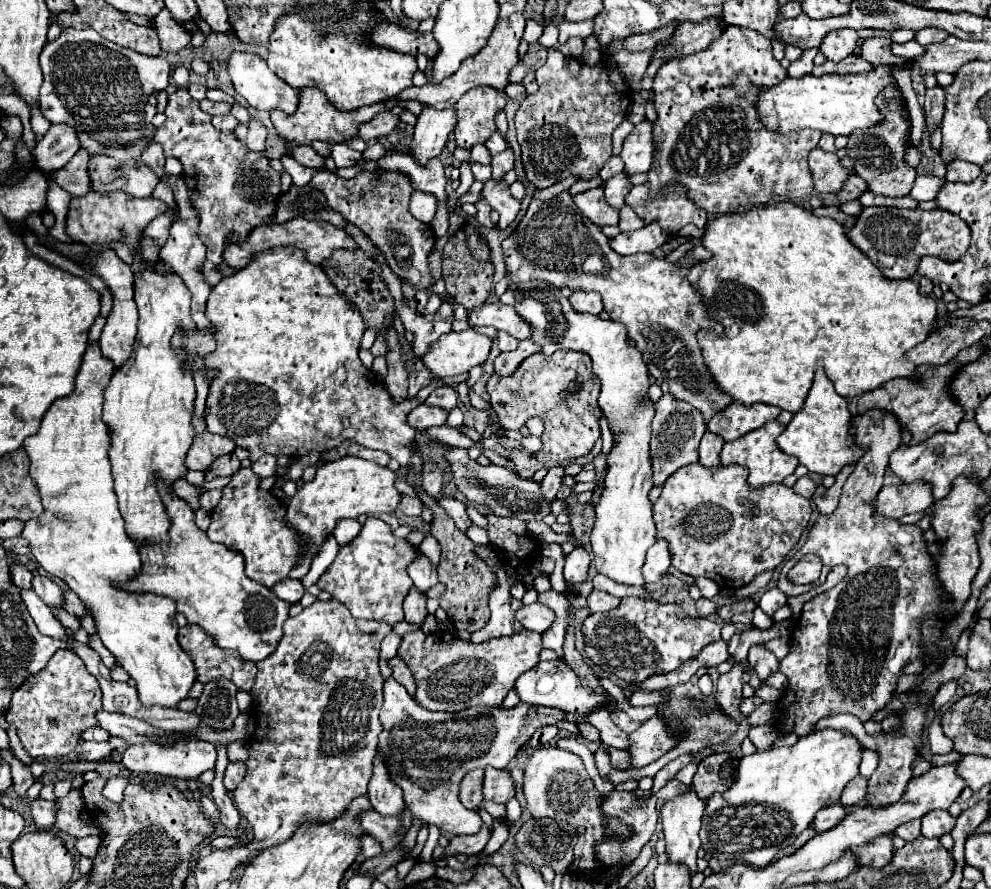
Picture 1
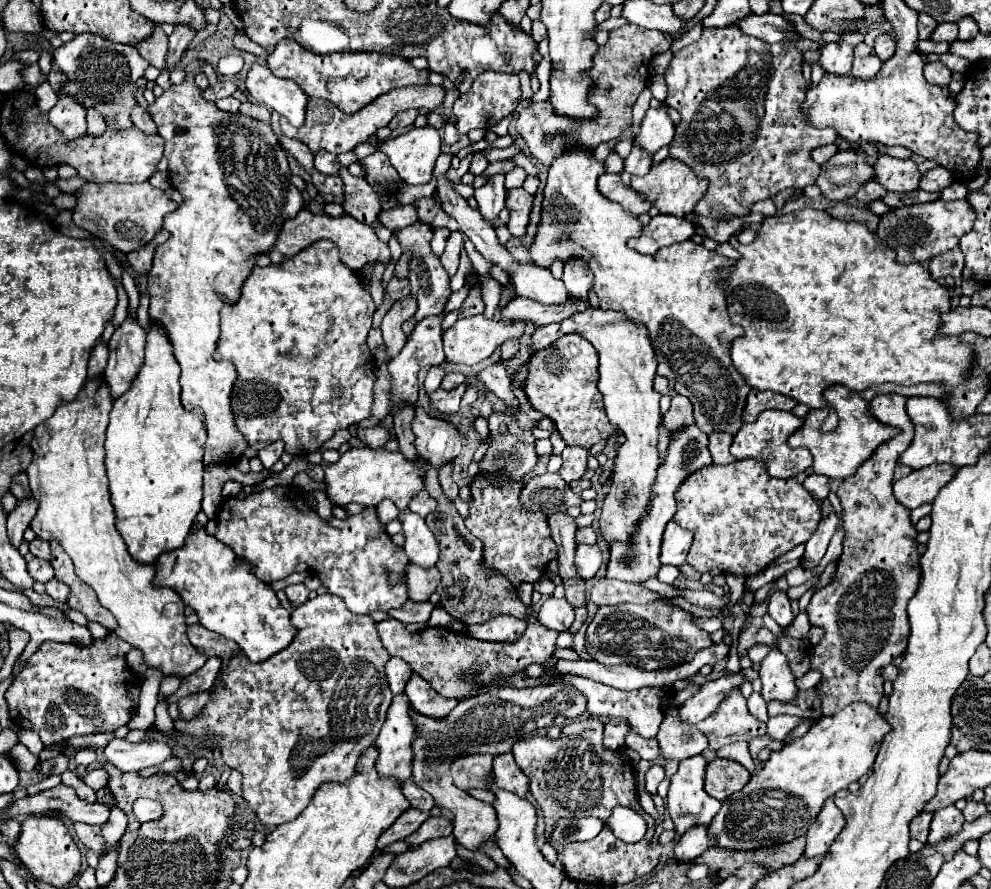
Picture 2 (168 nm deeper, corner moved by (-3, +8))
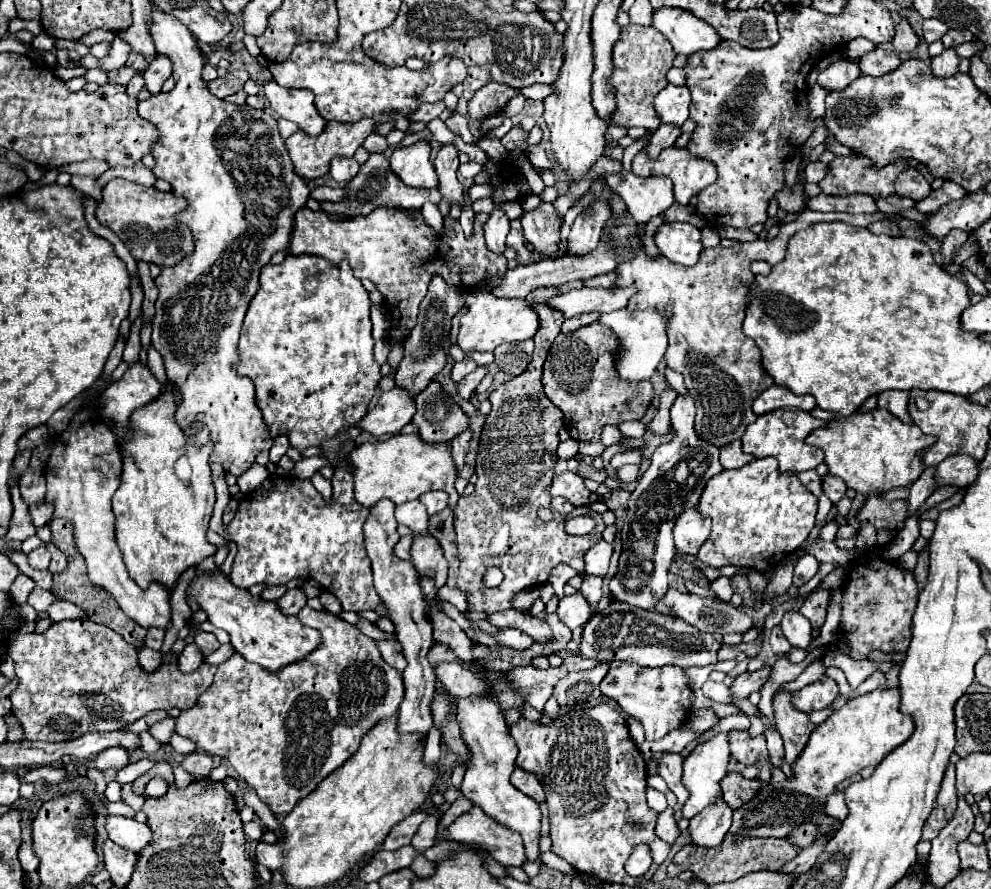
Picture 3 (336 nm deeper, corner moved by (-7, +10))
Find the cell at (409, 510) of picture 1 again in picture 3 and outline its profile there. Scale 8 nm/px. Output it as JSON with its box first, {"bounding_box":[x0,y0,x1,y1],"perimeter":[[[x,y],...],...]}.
{"bounding_box":[420,492,448,516],"perimeter":[[[426,492],[426,494],[420,496],[420,502],[428,508],[428,514],[432,516],[432,514],[438,514],[440,510],[446,508],[448,494],[444,494],[444,492]]]}

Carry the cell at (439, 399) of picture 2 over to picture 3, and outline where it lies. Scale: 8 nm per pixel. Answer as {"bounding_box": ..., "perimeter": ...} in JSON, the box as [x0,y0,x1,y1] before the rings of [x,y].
{"bounding_box":[458,366,488,398],"perimeter":[[[478,366],[472,374],[468,374],[462,382],[458,382],[458,394],[462,396],[462,398],[470,398],[470,394],[472,394],[472,390],[480,384],[480,380],[484,378],[488,374],[488,370],[484,368],[484,366]]]}

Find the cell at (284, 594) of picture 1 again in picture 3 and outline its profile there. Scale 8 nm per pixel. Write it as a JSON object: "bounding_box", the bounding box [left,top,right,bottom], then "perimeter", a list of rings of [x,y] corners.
{"bounding_box":[278,588,306,616],"perimeter":[[[300,588],[288,590],[288,592],[278,600],[278,606],[280,606],[280,610],[282,610],[286,616],[296,616],[304,604],[306,604],[306,596],[304,596],[304,592],[302,592]]]}

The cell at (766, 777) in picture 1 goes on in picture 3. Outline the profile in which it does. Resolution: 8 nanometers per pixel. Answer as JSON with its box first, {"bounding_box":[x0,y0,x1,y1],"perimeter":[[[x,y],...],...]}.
{"bounding_box":[730,686,912,838],"perimeter":[[[886,686],[882,690],[852,698],[812,732],[804,752],[792,766],[794,780],[764,786],[752,802],[734,812],[730,832],[752,838],[786,838],[804,822],[814,822],[820,816],[826,796],[836,790],[838,780],[844,782],[852,775],[860,773],[862,768],[880,764],[884,754],[892,752],[896,746],[904,744],[912,736],[912,730],[912,718],[900,712],[898,686]]]}

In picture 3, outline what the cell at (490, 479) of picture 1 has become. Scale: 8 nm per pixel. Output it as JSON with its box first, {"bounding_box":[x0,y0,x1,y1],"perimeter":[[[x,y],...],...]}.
{"bounding_box":[550,472,592,506],"perimeter":[[[564,472],[564,474],[558,474],[552,482],[552,488],[550,488],[550,494],[552,496],[564,496],[568,498],[574,506],[584,506],[584,504],[590,504],[590,496],[592,492],[584,486],[584,478],[572,474],[572,472]]]}

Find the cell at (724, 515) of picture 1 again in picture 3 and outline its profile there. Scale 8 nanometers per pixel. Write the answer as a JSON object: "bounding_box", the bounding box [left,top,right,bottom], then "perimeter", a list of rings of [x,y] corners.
{"bounding_box":[696,458,818,572],"perimeter":[[[762,458],[714,476],[696,508],[712,518],[712,534],[702,544],[698,560],[714,568],[730,564],[768,572],[808,540],[816,524],[818,498],[802,486],[796,474],[780,474],[776,458]]]}

